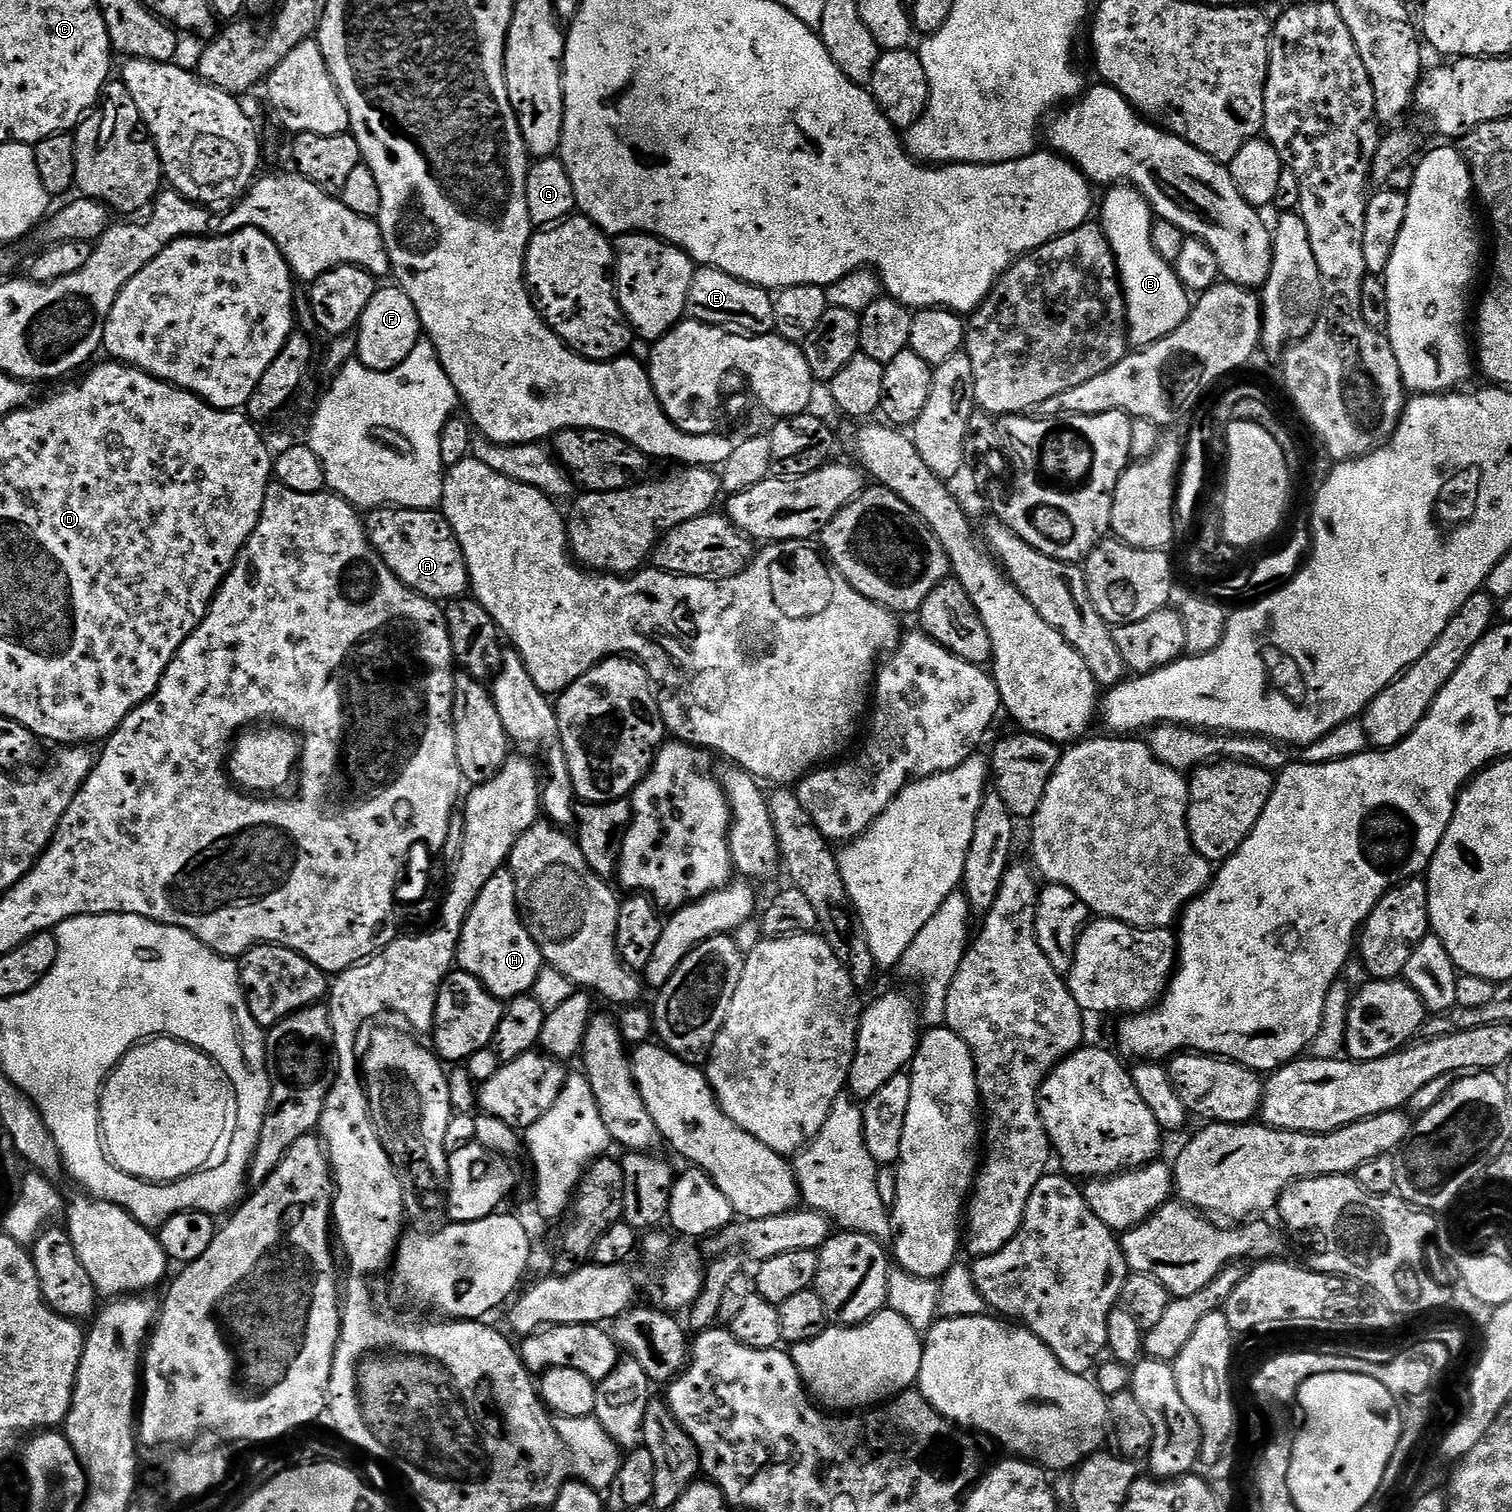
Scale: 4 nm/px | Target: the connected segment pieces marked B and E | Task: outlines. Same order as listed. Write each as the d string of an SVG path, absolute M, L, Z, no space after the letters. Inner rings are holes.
M1112 186L1105 192L1108 193L1104 196L1104 209L1101 210L1098 220L1112 247L1116 269L1120 272L1120 288L1124 291L1124 304L1128 315L1128 343L1133 349L1145 348L1166 338L1166 334L1178 330L1178 326L1186 322L1188 313L1192 310L1193 301L1190 299L1188 289L1178 278L1175 267L1166 263L1162 254L1154 250L1152 241L1154 213L1147 198L1131 186Z
M707 266L697 267L693 271L686 312L691 319L700 320L703 324L739 330L749 336L766 336L776 327L774 302L769 289L760 288L757 284L747 284L745 280Z

